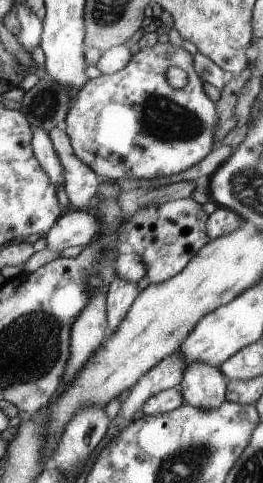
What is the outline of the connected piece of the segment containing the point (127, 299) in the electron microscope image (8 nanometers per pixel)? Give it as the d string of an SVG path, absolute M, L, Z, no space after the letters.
M114 271L114 276L108 283L105 292L107 325L106 337L103 337L101 344L104 344L110 333L114 332L117 324L127 313L129 306L133 303L138 293L136 282L122 280L120 277L115 276Z

